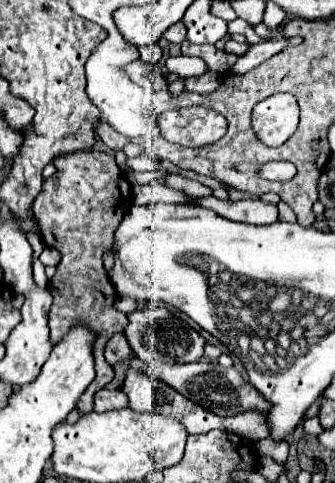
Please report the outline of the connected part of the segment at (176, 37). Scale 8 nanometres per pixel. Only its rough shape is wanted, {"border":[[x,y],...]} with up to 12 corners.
{"border":[[183,22],[169,26],[161,38],[177,44],[185,38]]}

